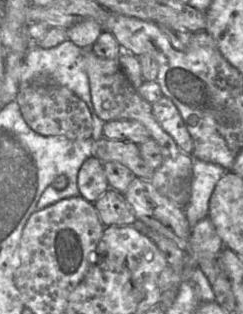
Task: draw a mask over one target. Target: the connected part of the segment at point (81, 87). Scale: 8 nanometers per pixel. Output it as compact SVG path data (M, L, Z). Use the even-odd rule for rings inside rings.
M65 40L57 46L49 49L44 49L32 44L26 52L24 62L21 66L20 88L23 85L45 85L47 83L56 83L75 92L89 108L93 120L91 138L96 140L102 137L102 130L105 122L97 116L93 108L89 79L84 70L84 51L85 49L75 45L70 40Z

